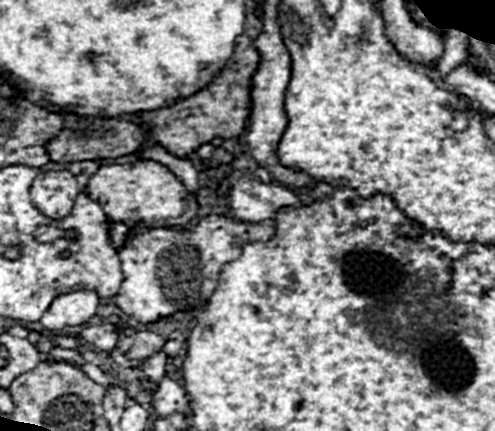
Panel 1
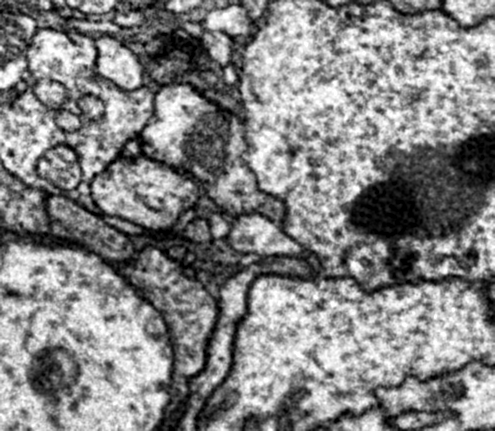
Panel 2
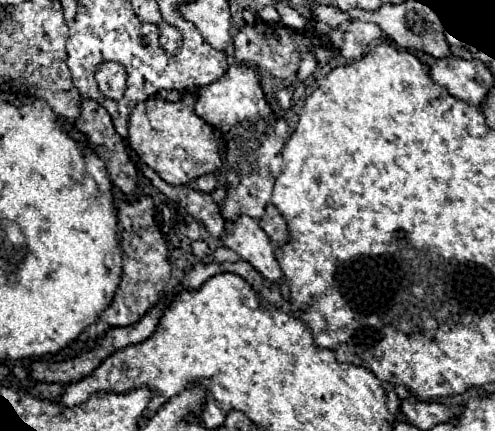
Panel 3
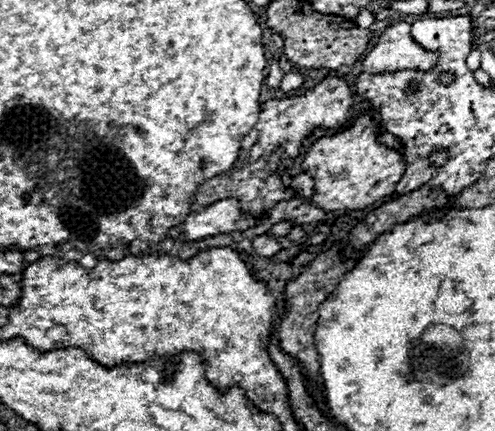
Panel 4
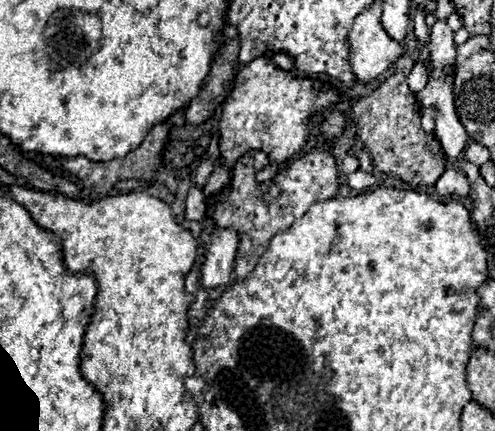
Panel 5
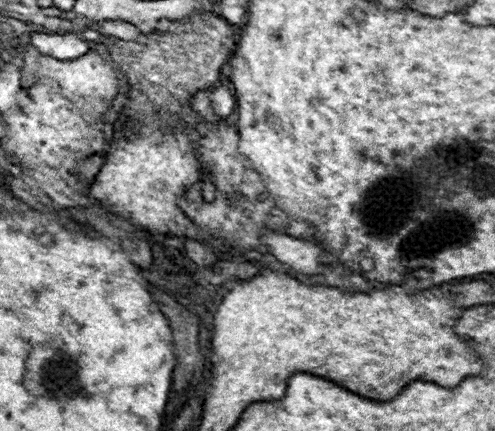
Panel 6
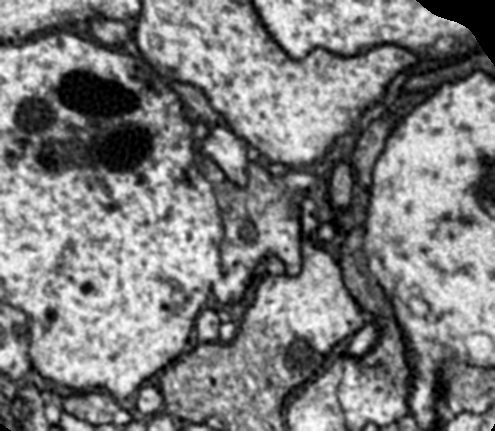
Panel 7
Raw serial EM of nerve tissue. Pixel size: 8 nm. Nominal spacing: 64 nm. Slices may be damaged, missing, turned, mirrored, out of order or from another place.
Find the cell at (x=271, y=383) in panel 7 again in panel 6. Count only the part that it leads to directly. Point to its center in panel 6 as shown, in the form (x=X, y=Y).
(x=151, y=164)

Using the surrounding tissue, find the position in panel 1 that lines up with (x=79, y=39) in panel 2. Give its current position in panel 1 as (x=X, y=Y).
(x=23, y=313)

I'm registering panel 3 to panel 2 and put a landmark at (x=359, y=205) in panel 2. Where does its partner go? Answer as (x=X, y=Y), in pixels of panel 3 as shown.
(x=348, y=265)

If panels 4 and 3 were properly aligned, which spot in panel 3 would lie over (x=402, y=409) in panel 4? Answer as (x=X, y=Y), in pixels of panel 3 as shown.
(x=1, y=311)

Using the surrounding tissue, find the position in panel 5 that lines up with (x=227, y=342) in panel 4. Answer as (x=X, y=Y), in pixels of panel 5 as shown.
(x=101, y=247)

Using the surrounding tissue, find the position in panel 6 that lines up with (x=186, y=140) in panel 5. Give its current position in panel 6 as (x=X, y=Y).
(x=166, y=269)

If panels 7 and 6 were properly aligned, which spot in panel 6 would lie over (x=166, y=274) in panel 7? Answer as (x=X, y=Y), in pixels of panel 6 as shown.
(x=284, y=122)

